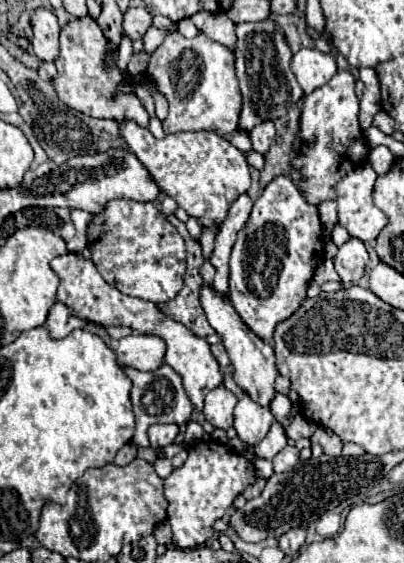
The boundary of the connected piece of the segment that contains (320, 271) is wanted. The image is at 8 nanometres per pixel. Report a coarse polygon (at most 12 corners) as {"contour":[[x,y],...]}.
{"contour":[[331,259],[317,267],[313,279],[319,285],[339,281]]}

